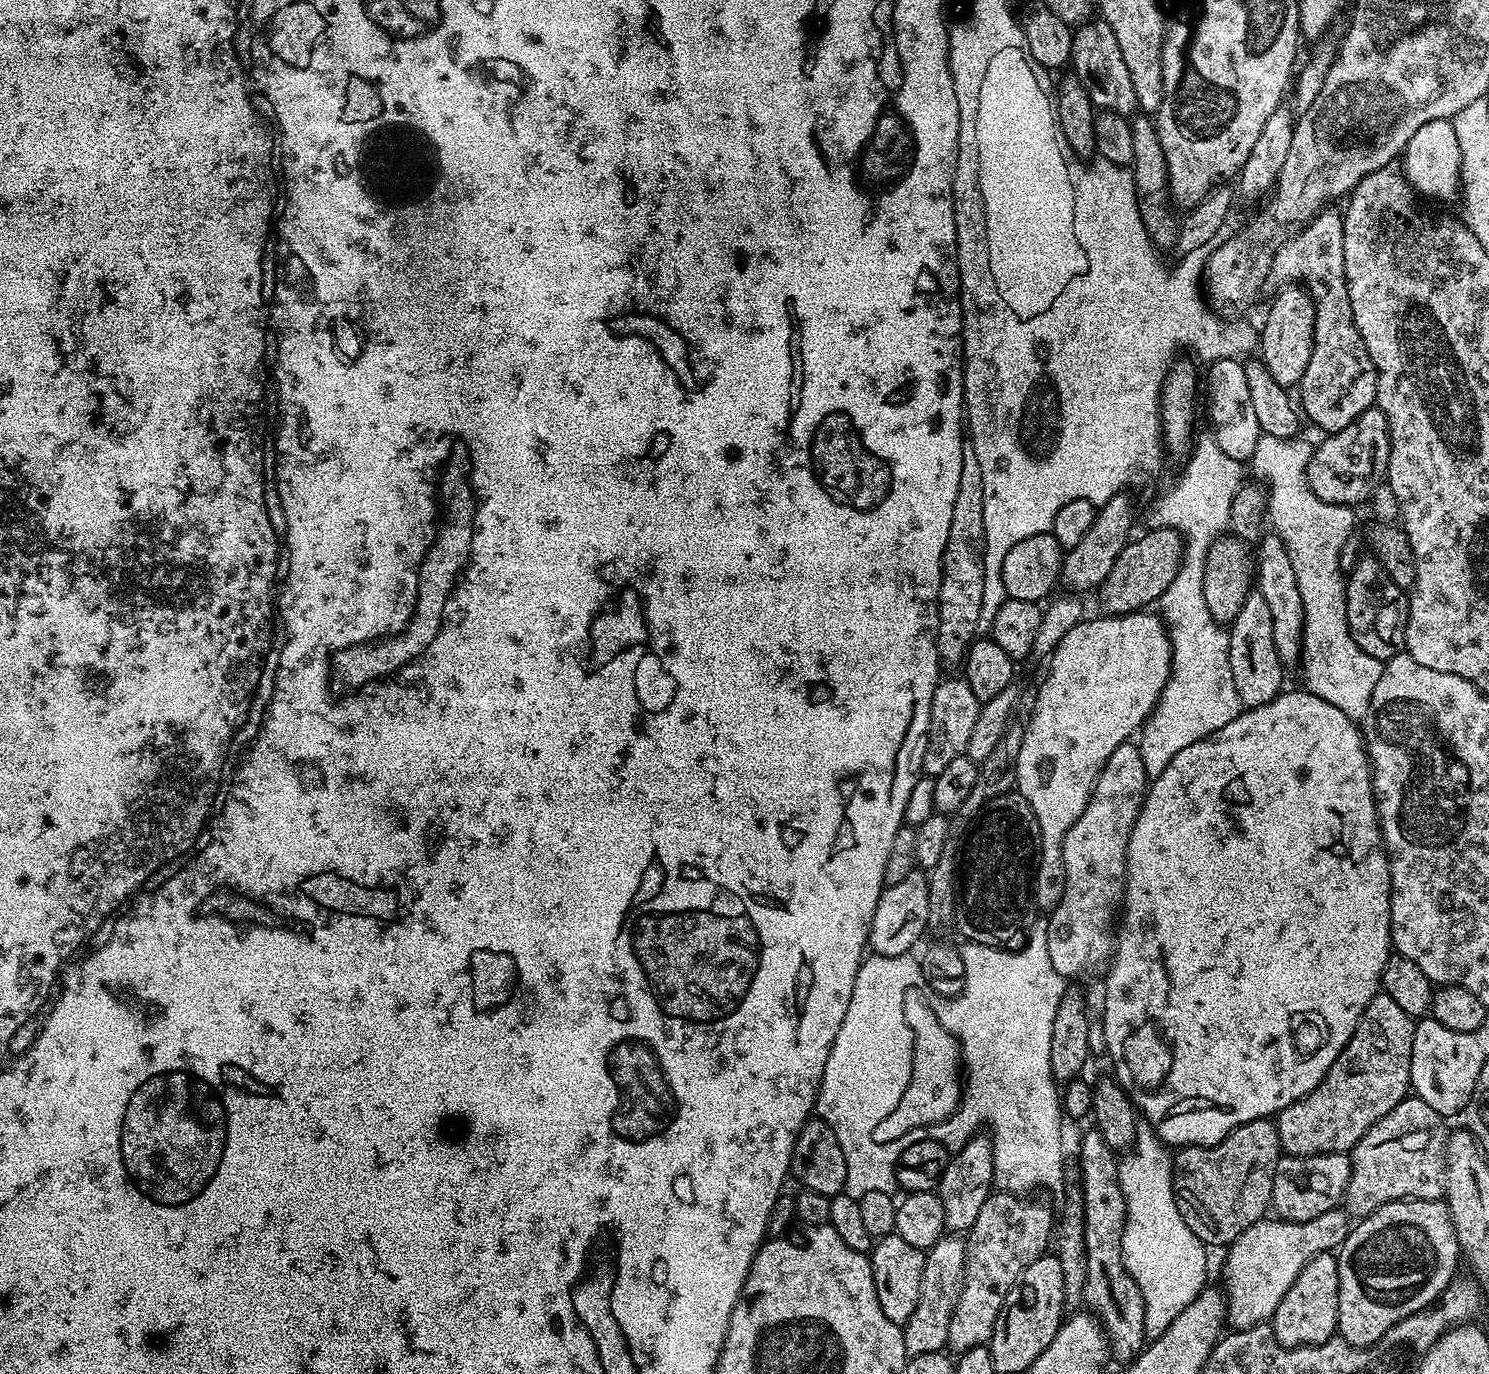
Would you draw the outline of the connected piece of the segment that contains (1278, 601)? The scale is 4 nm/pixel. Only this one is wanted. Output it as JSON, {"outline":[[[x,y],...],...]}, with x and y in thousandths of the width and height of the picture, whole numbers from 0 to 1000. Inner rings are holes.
{"outline":[[[856,389],[847,389],[846,395],[842,399],[842,428],[850,435],[853,441],[853,451],[856,453],[856,470],[858,473],[858,479],[863,485],[872,481],[876,471],[876,445],[874,444],[874,432],[872,430],[872,420],[869,418],[869,412],[866,410],[866,403]]]}

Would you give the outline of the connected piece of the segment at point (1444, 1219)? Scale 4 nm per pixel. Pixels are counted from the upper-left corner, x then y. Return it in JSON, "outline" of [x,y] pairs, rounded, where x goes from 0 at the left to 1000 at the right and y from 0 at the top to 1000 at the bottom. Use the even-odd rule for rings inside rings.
{"outline":[[[969,873],[937,873],[929,876],[924,882],[915,886],[913,891],[906,896],[899,909],[899,972],[904,977],[914,980],[923,980],[932,972],[939,962],[950,955],[964,948],[970,937],[979,928],[978,919],[981,919],[981,905],[976,895],[975,885]]]}

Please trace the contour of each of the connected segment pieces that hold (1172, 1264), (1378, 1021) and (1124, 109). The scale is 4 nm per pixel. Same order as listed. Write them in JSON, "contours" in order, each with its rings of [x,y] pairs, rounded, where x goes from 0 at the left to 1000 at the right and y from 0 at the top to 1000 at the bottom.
{"contours":[[[[769,820],[763,825],[762,837],[758,838],[752,845],[751,860],[754,863],[754,872],[756,872],[756,892],[754,898],[754,916],[756,924],[760,928],[762,933],[764,933],[767,939],[767,945],[770,948],[768,969],[774,974],[780,972],[786,965],[786,962],[788,962],[788,959],[791,959],[791,956],[794,956],[794,953],[799,951],[799,948],[802,948],[802,945],[805,945],[805,942],[812,934],[812,909],[799,895],[799,892],[797,892],[790,877],[790,870],[787,865],[788,844],[785,833],[778,829],[774,821]]],[[[925,723],[919,730],[910,753],[895,774],[889,787],[880,796],[864,805],[856,813],[860,836],[866,841],[907,839],[915,825],[946,797],[950,749],[949,740],[946,739],[936,726]]],[[[736,13],[722,21],[719,45],[721,49],[721,54],[729,63],[733,76],[739,82],[747,82],[760,85],[764,81],[764,76],[762,68],[762,60],[759,57],[759,50],[756,49],[756,44],[754,42],[754,36],[751,33],[751,28],[748,26],[748,22],[742,15]]]]}

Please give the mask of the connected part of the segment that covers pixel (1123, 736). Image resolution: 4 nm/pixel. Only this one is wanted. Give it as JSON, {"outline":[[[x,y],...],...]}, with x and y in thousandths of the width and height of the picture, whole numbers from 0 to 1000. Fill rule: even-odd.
{"outline":[[[776,445],[760,445],[753,448],[739,447],[737,451],[729,450],[724,456],[721,456],[721,459],[719,459],[719,461],[716,461],[716,464],[713,464],[713,467],[711,467],[711,470],[707,474],[705,483],[707,484],[704,485],[704,490],[702,491],[701,496],[698,498],[698,504],[696,505],[696,513],[693,515],[693,522],[689,524],[686,546],[684,546],[684,555],[682,555],[682,574],[685,579],[689,581],[692,590],[694,590],[694,595],[697,595],[698,602],[698,630],[696,634],[694,654],[696,662],[701,665],[706,665],[709,662],[711,656],[713,656],[713,651],[716,648],[716,633],[713,627],[713,613],[716,610],[716,604],[719,604],[719,601],[721,601],[721,598],[724,598],[724,595],[727,595],[727,590],[729,590],[729,584],[732,581],[733,573],[736,571],[739,561],[743,557],[743,555],[748,549],[748,546],[751,546],[751,543],[758,541],[768,530],[768,525],[776,517],[780,502],[787,490],[787,468],[781,451]]]}

